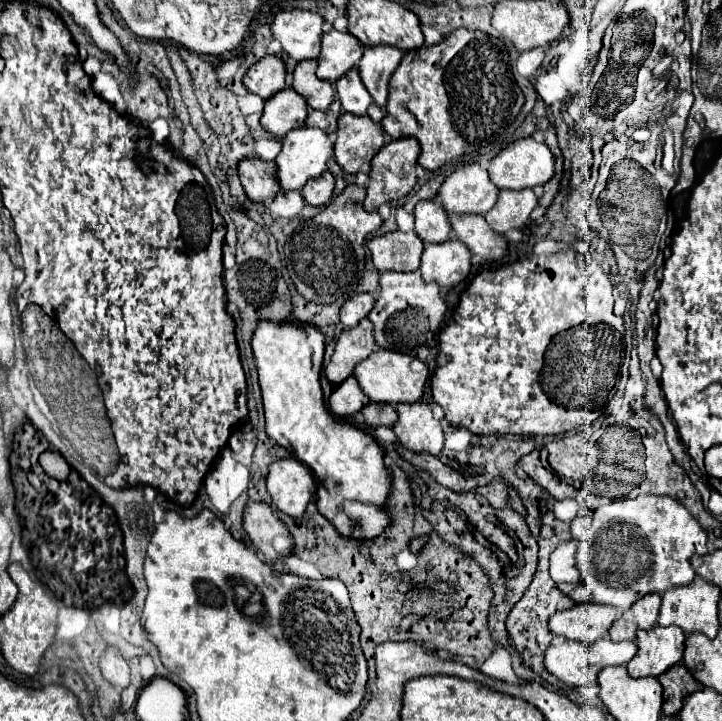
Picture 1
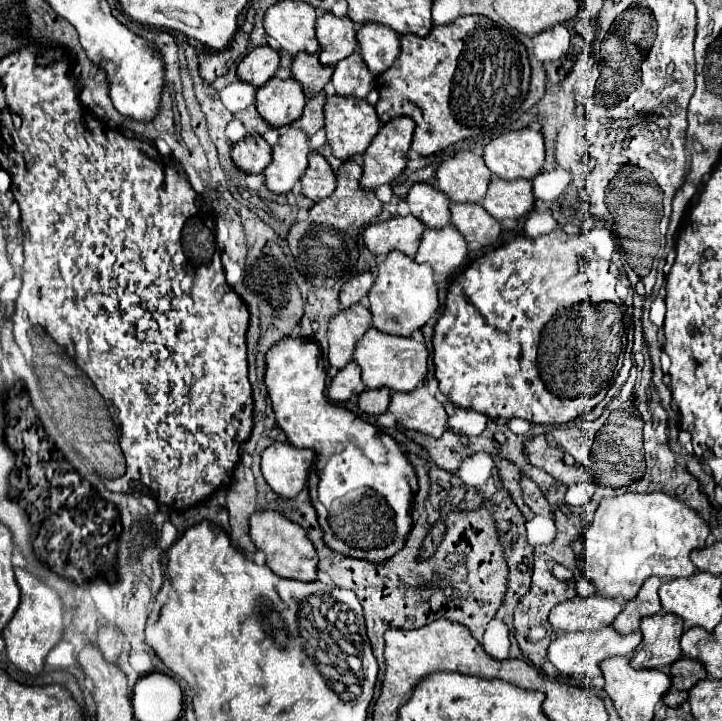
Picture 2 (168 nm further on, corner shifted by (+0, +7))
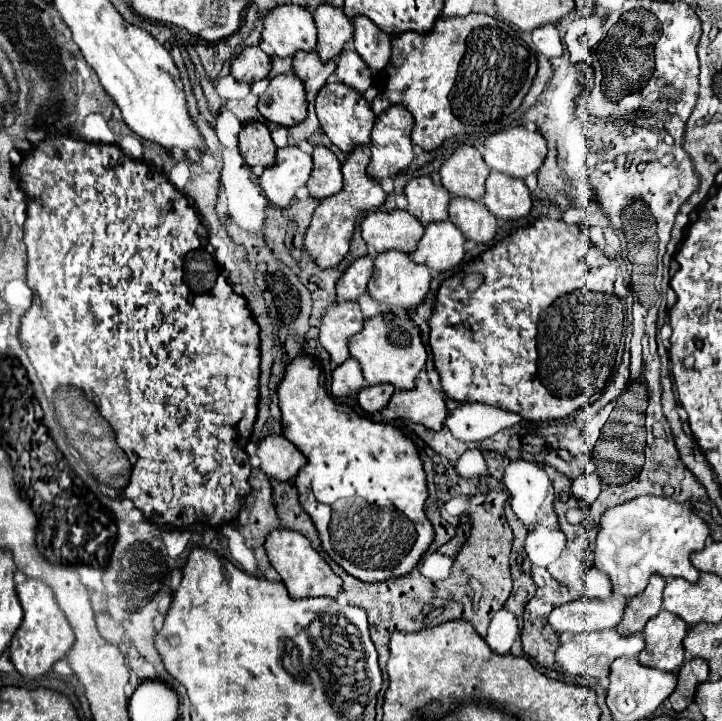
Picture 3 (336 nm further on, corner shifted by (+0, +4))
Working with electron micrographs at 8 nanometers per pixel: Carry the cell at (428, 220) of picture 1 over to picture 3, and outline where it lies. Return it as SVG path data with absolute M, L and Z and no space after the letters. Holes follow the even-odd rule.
M430 176L412 178L406 184L404 194L408 198L408 212L422 224L442 222L448 218L450 192L446 192L446 188L442 188L442 184L434 182Z

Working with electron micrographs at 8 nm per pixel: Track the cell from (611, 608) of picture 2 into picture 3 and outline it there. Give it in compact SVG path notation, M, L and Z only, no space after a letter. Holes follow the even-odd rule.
M578 598L568 604L562 604L552 610L550 626L562 632L592 632L616 628L624 616L624 604L616 598L596 600L596 598Z

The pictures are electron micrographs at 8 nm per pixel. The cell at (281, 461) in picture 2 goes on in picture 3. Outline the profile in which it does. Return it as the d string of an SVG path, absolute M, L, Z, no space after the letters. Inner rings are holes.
M280 434L266 436L260 442L256 456L260 458L260 468L280 482L292 480L298 474L298 470L306 464L302 452Z

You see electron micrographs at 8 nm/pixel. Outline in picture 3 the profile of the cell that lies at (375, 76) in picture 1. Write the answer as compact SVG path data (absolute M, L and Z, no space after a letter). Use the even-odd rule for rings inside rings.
M356 16L354 24L354 48L370 66L370 70L382 70L390 60L390 36L382 32L368 16Z

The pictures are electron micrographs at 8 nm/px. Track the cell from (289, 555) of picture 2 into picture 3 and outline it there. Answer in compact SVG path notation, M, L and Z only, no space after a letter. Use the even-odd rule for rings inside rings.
M272 530L266 538L266 554L270 558L270 564L276 568L276 572L282 576L282 582L288 590L288 594L298 598L312 598L312 596L326 596L336 598L342 590L342 580L332 572L332 568L326 564L326 560L310 546L308 538L294 532L294 530Z

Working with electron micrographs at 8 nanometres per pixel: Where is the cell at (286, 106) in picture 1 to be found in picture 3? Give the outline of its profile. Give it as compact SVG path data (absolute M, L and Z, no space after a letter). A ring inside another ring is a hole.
M294 72L272 78L268 90L260 96L258 102L258 110L266 120L286 128L302 122L306 118L306 108L306 90Z

